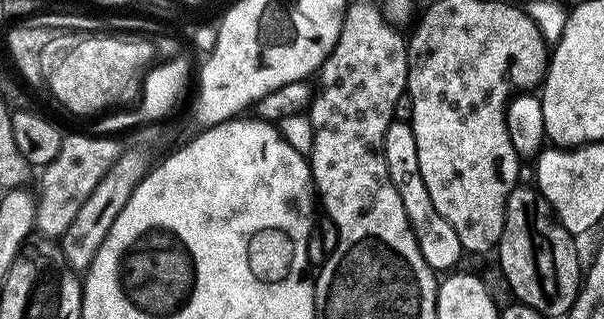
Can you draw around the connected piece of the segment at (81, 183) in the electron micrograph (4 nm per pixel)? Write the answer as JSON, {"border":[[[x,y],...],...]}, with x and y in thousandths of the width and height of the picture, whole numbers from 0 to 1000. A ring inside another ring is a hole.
{"border":[[[111,417],[103,436],[103,464],[93,502],[78,514],[68,536],[70,614],[65,611],[60,721],[76,746],[101,749],[111,737],[118,705],[137,668],[139,614],[147,605],[156,561],[167,555],[169,533],[182,498],[182,473],[194,470],[202,451],[194,429],[169,426],[154,433],[149,420]]]}

